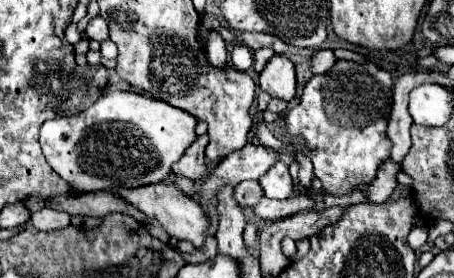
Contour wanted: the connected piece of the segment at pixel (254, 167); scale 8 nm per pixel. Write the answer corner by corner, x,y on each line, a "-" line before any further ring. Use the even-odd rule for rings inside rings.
246,144
242,150
232,152
216,166
216,170
202,182
202,196
212,198
220,186
236,186
242,180
258,180
266,170
278,162
278,152
260,144

